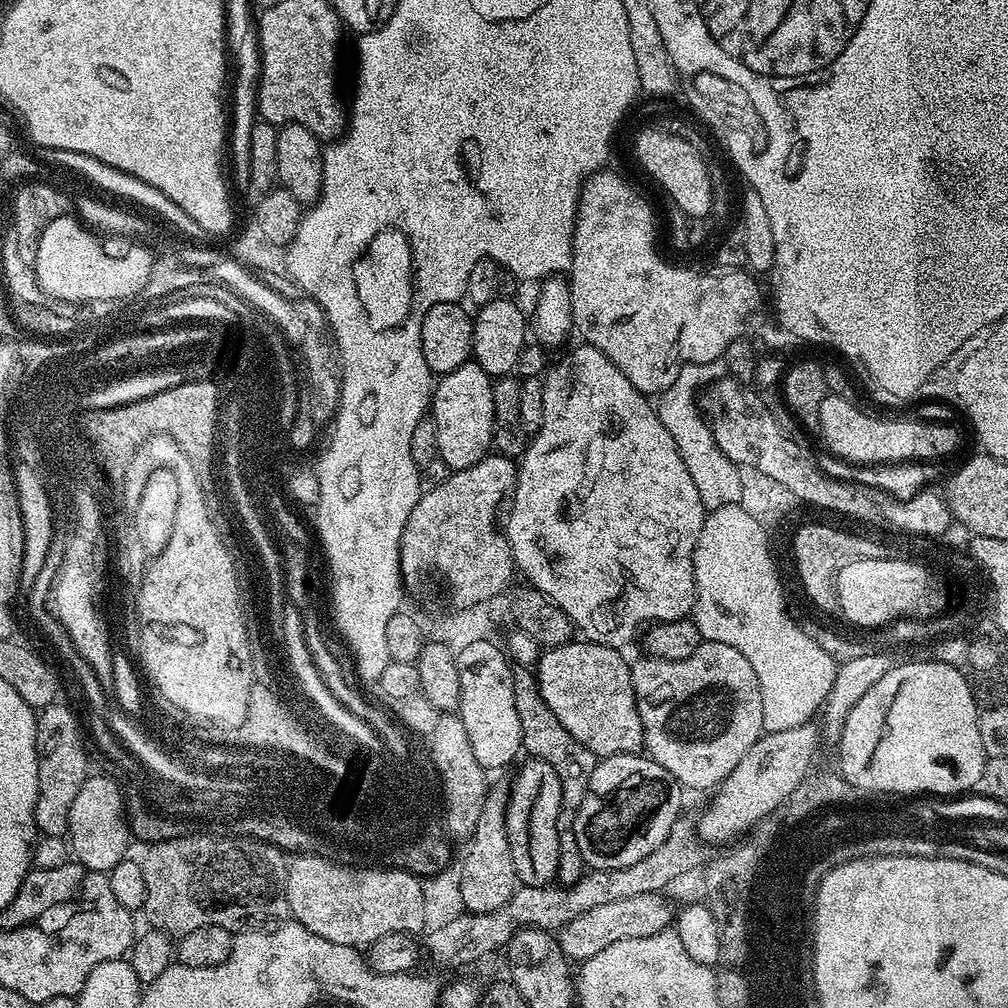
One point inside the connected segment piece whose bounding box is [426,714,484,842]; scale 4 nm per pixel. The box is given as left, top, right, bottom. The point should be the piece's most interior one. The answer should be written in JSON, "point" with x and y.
{"point":[448,739]}

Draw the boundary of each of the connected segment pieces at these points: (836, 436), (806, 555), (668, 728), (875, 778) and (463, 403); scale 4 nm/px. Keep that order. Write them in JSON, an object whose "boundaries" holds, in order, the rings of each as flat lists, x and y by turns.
{"boundaries":[[[828,395,820,408,819,438,824,439,827,451,853,464,890,464,893,462,936,462,939,456,948,456,956,448,956,432,948,422,929,422,919,418,912,420,879,420,868,412,863,412,855,403]],[[806,524,800,527,792,540,794,566,805,594,811,602,826,612,836,612,839,604,836,598,836,573,852,560,883,560,886,552,876,540,855,536,852,532,828,524]],[[704,640,690,654,690,658,681,660,656,660,645,655,644,660,631,665,632,685,636,695,638,714,644,727,644,748,647,755,658,766,670,770,674,778,685,789,715,789,728,777,730,770,742,762,742,754,758,742,765,731,762,718,762,690,758,686,758,674,754,674,754,666,734,650,734,646,726,646,722,642]],[[938,659,909,660,909,664,897,663,889,672,882,674,882,678,862,694,858,706,850,710,850,718,844,720,838,741,838,771,862,792,916,792,912,794,931,794,936,798,952,798,967,793,975,789,986,759,982,737,978,735,980,712,970,686,966,686,966,678,962,678,954,666,943,664]],[[475,362,458,366,443,373,435,381,430,401,430,418,438,430,438,450,440,457,453,470,474,466,492,448,492,434,496,431,494,422,493,377,482,370]]]}

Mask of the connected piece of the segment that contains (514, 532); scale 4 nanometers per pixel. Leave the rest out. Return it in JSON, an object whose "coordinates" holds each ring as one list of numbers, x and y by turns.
{"coordinates":[[581,343,581,348,573,350,569,356,564,356,560,361,553,363,547,369,546,375,543,377,544,393,542,394,542,426,529,439,528,448,524,451,524,455,519,457,518,467,516,469,516,491,510,497,510,508,512,504,512,513,507,513,506,516,506,535,508,538,508,545,512,551,512,558,515,567,524,575,525,581,531,587,537,588,543,596,550,598,558,607,571,618,575,631,579,633,585,640,591,640,593,644,605,644,611,648,623,649,624,644,628,644,632,639,637,639,638,633,645,626,662,620,682,620,693,615,696,606,696,574,692,570,692,556,696,552,696,543,702,534,702,526,704,525,704,518,706,509,702,498,698,498,698,490,694,486,694,478,690,478,690,470,686,470,686,462,682,462,682,454,678,450,678,446,672,437,672,428,669,427,662,419,659,411,651,404,649,397,645,393,640,392,630,382,630,378,626,378,626,374,622,374,622,370,618,370,618,366,614,366,614,362,610,362,610,358,606,358,606,354,602,354,591,344]]}

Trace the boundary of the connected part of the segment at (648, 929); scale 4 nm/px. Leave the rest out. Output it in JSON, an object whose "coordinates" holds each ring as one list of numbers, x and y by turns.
{"coordinates":[[651,892,638,894,638,898,622,898,622,902,609,902,606,906,598,906,588,913,574,918,558,933,561,952,572,962,589,960,594,954,606,950,614,942,622,942,629,938,644,938,665,931,673,923,674,911,667,895]]}

